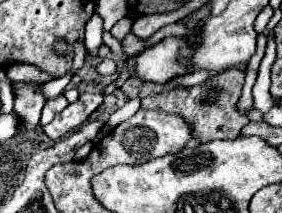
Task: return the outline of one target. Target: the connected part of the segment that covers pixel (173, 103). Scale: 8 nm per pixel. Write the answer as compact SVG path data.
M227 70L223 74L209 78L207 82L203 82L199 86L143 98L141 108L143 110L161 110L167 114L181 116L191 126L193 136L201 142L209 142L209 140L217 140L217 138L233 140L233 138L241 136L241 128L247 124L247 116L241 116L235 108L239 96L241 96L241 88L243 88L243 80L239 80L239 72Z

